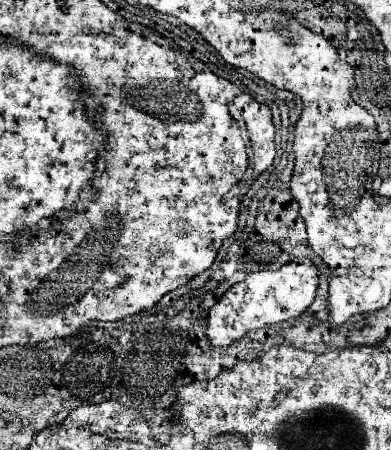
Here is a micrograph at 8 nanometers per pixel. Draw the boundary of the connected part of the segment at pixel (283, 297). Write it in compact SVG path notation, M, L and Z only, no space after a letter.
M295 258L279 270L263 270L247 274L243 282L233 284L209 310L207 336L213 338L215 346L229 346L233 340L243 338L249 330L273 324L277 320L295 318L313 300L319 286L319 268L307 258Z

